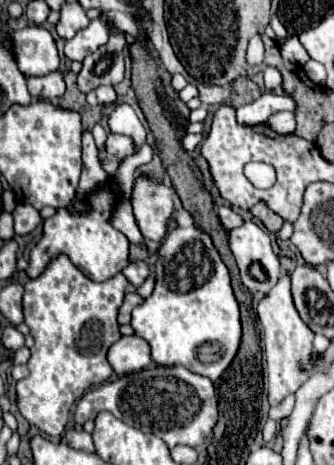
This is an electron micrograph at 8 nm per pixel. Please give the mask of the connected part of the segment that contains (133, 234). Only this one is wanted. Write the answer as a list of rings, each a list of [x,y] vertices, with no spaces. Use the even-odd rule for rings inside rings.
[[[123,199],[119,203],[119,209],[113,213],[113,225],[131,241],[131,245],[145,245],[145,239],[135,223],[135,217],[131,213],[131,203],[129,199]]]

